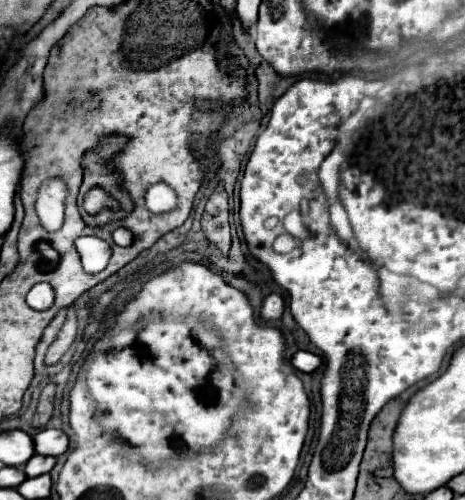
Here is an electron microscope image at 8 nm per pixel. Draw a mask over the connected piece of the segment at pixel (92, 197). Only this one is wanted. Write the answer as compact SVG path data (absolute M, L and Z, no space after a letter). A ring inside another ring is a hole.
M89 190L84 197L83 208L89 214L95 215L104 208L112 211L119 210L119 205L103 190Z

